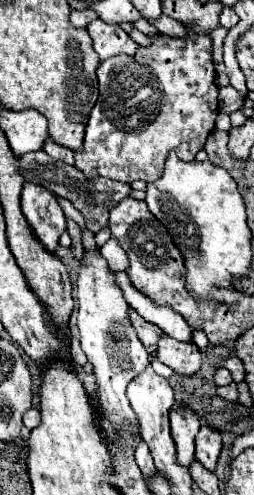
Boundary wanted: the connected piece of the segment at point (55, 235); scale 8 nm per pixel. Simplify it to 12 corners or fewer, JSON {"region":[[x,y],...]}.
{"region":[[24,183],[20,207],[34,237],[56,253],[66,217],[54,193]]}

